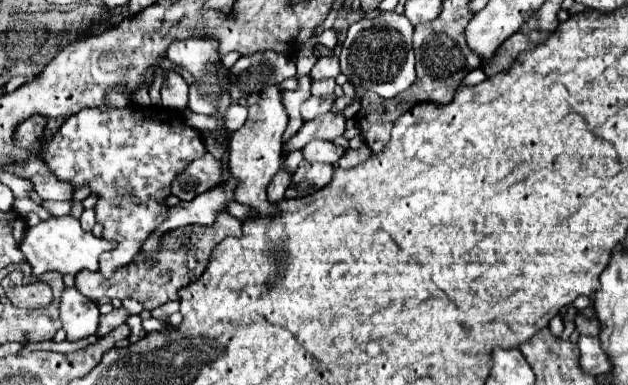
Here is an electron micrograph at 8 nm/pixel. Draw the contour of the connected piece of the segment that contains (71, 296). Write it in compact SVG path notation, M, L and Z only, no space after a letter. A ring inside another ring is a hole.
M66 287L60 301L60 319L68 341L86 339L98 329L98 307L76 287Z

